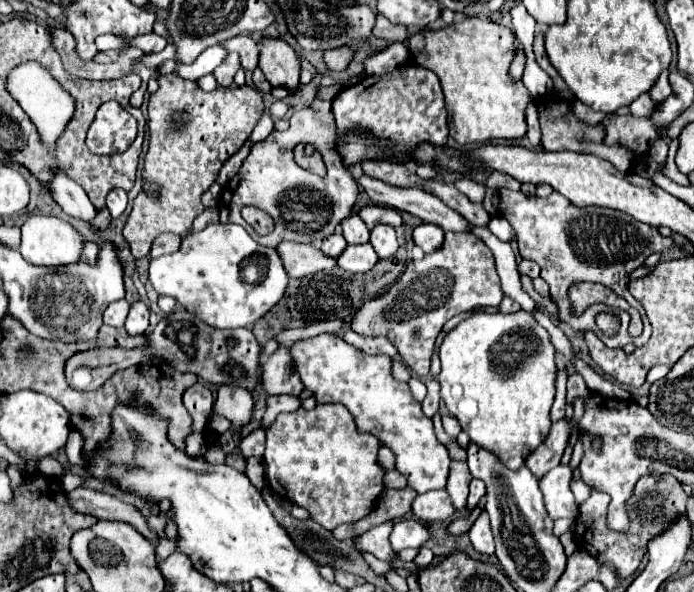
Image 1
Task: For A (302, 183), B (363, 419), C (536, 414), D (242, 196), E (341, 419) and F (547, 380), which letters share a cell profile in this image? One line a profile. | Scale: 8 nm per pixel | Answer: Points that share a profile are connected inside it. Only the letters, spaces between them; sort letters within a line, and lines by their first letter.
A D
B
C F
E

